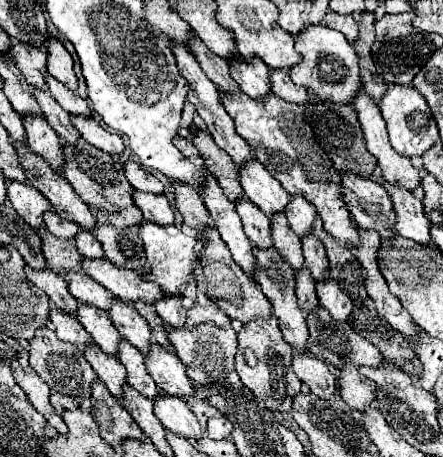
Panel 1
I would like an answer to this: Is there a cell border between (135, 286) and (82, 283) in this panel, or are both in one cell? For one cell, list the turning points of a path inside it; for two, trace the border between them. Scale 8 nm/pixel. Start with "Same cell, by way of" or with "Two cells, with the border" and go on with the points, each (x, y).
Two cells, with the border (83, 271), (98, 282), (99, 285), (104, 286), (108, 292), (114, 294), (117, 300)

